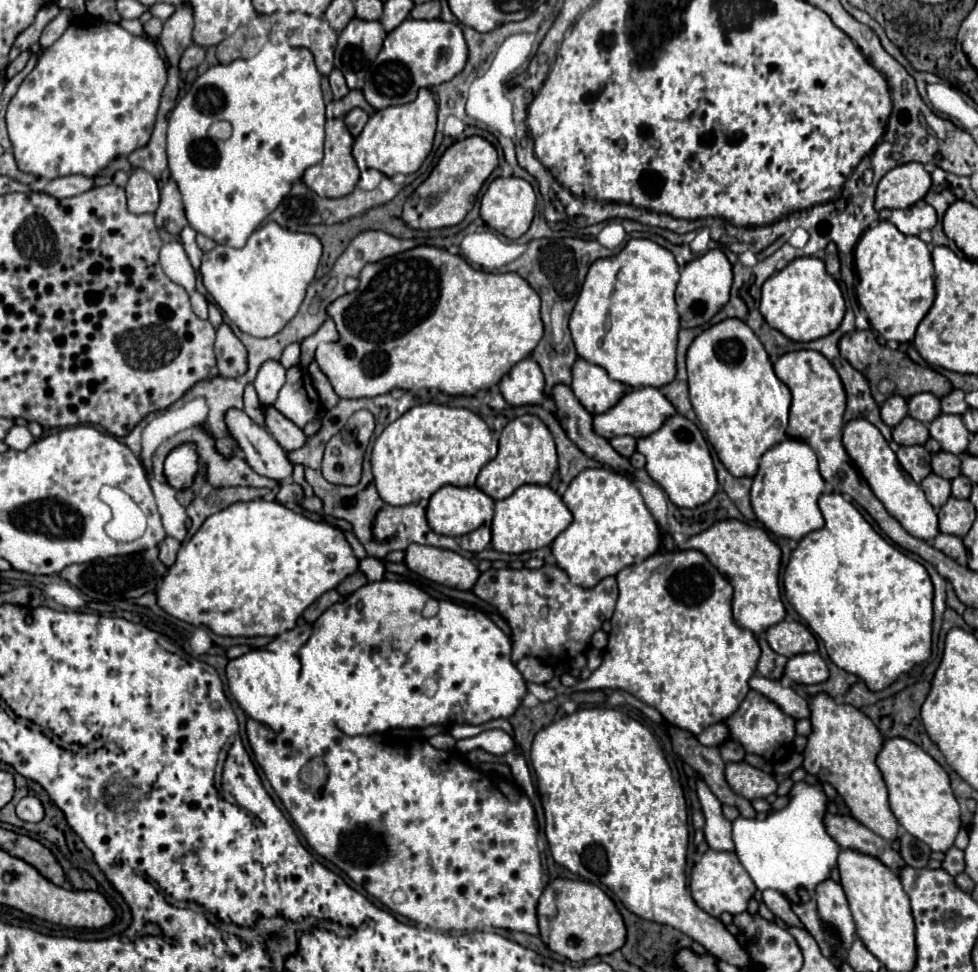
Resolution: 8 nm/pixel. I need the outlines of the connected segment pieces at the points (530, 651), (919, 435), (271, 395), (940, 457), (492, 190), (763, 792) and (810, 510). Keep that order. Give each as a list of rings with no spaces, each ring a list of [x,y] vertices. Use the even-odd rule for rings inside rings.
[[[546,564],[538,570],[494,570],[482,572],[472,592],[494,606],[512,628],[512,662],[524,656],[534,656],[560,664],[568,656],[578,656],[590,644],[596,630],[602,628],[604,620],[612,618],[614,604],[618,598],[616,578],[604,578],[594,588],[580,588],[570,582],[564,570],[556,564]],[[548,608],[548,616],[540,616],[540,610]]]
[[[906,416],[906,418],[892,430],[892,438],[894,438],[894,442],[900,444],[900,446],[914,446],[914,444],[924,444],[930,436],[928,436],[928,428],[926,428],[922,422],[918,422],[918,420]]]
[[[266,360],[254,380],[256,394],[262,404],[274,404],[280,388],[286,382],[286,368],[278,360]]]
[[[938,452],[932,458],[932,470],[946,480],[954,480],[960,476],[960,458],[950,452]]]
[[[516,176],[492,180],[492,184],[488,186],[488,190],[484,192],[482,202],[480,202],[480,216],[482,216],[482,220],[490,228],[494,228],[496,232],[504,234],[510,240],[520,238],[530,228],[532,218],[534,218],[534,210],[536,210],[534,188],[526,180],[516,178]]]
[[[738,762],[738,764],[726,764],[726,780],[730,784],[730,788],[748,798],[766,798],[770,794],[776,792],[778,782],[774,780],[772,774],[764,774],[762,770],[746,764],[746,762]]]
[[[784,440],[770,448],[760,462],[752,484],[752,508],[764,528],[776,537],[802,540],[824,526],[818,498],[824,492],[824,478],[818,472],[816,454],[802,440]]]

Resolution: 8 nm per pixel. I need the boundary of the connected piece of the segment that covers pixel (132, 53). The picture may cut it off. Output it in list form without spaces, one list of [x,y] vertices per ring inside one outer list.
[[[96,18],[70,24],[68,30],[42,52],[38,64],[8,104],[6,124],[18,168],[48,180],[70,174],[94,178],[116,156],[128,156],[150,140],[166,76],[168,68],[152,42],[126,32],[118,24]]]

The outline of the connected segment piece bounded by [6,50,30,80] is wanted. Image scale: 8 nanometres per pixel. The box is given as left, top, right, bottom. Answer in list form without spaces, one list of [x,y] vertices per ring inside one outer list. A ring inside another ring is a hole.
[[[26,50],[26,52],[22,52],[16,60],[12,60],[8,66],[6,66],[6,80],[10,80],[14,74],[18,74],[24,66],[26,66],[26,62],[28,62],[28,58],[30,58],[30,52]]]

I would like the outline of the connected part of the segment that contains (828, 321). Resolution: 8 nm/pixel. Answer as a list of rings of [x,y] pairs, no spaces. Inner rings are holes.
[[[802,256],[792,260],[784,270],[770,276],[762,286],[760,312],[764,320],[784,332],[794,342],[810,342],[820,336],[832,334],[844,318],[846,304],[836,280],[826,272],[824,262],[814,256]]]

